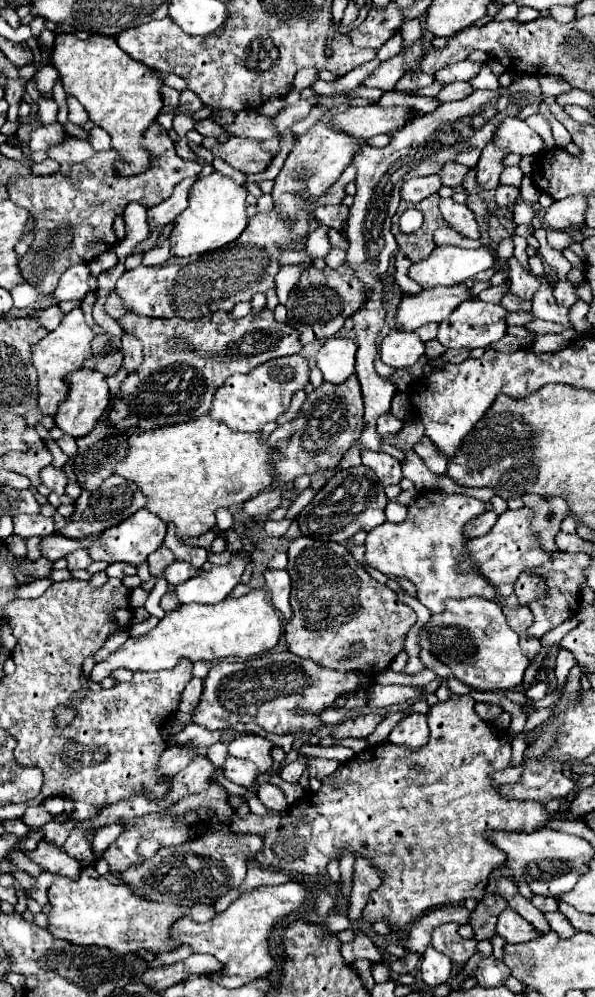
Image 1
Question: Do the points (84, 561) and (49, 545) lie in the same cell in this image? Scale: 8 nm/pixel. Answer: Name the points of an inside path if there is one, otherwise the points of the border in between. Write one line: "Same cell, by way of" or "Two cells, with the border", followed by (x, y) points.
Two cells, with the border (65, 557), (66, 555), (68, 555), (69, 552), (75, 551), (77, 548), (87, 548)

